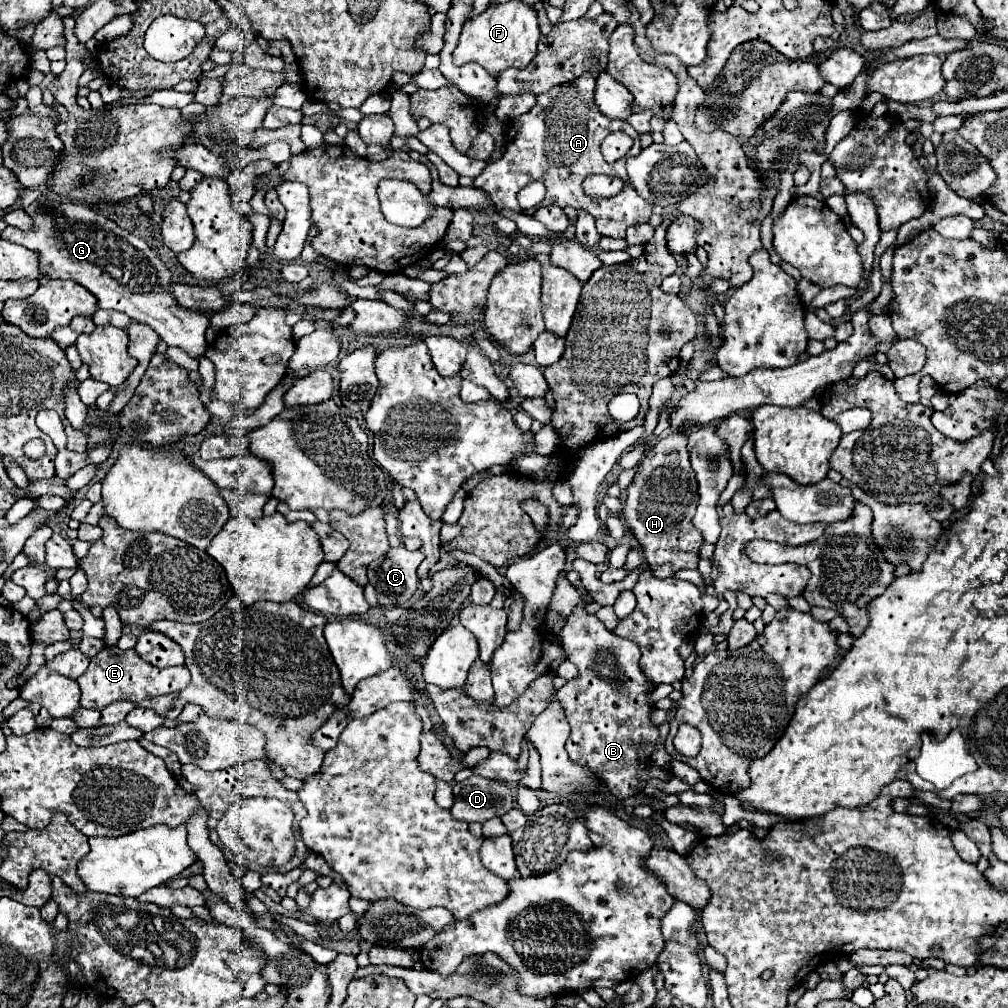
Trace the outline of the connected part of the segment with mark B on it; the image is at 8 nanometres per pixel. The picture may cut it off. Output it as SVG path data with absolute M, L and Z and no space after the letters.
M584 601L578 603L566 627L560 631L566 657L578 667L578 677L556 691L572 727L566 751L574 763L596 771L610 793L624 801L636 793L640 781L638 765L650 761L658 739L658 729L650 721L650 711L654 711L654 707L646 703L652 685L648 685L648 679L644 679L638 667L640 651L634 643L608 631L596 615L584 611L584 605Z

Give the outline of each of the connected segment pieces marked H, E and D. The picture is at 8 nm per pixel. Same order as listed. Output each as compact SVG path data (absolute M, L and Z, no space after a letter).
M674 431L646 453L634 481L626 489L628 497L622 507L626 527L638 539L644 559L658 579L672 577L680 569L696 569L698 551L704 543L702 533L692 525L698 505L698 481L690 467L686 439L686 433Z
M104 647L98 655L94 655L90 659L90 665L86 669L84 675L80 675L76 681L80 685L82 693L92 693L92 709L102 711L106 709L110 703L116 701L134 701L140 703L144 699L150 697L158 697L158 695L166 695L166 693L176 693L180 689L184 689L188 685L190 673L186 667L152 667L148 663L144 663L134 649L122 651L118 647Z
M472 775L454 785L454 805L450 811L454 819L484 823L492 817L502 817L512 807L514 797L506 783Z

